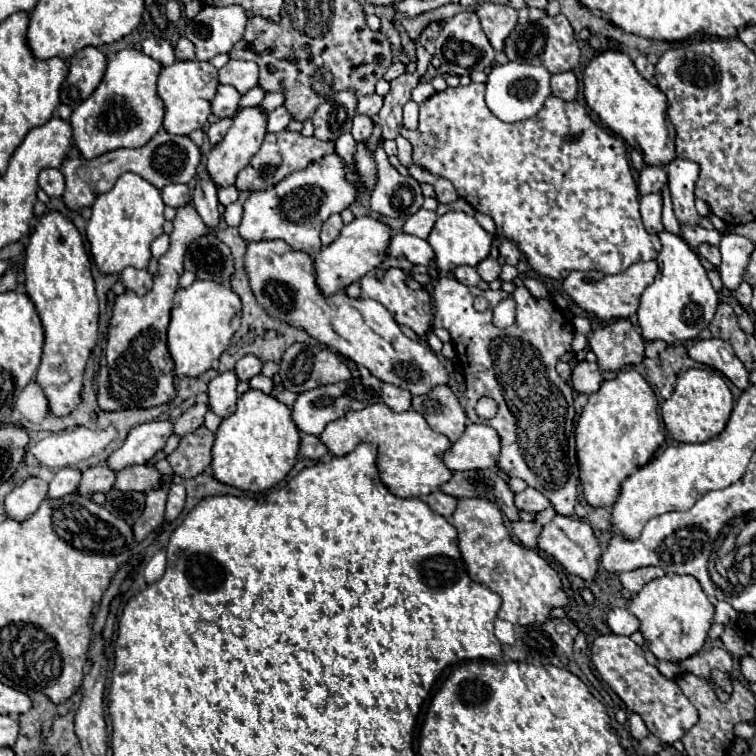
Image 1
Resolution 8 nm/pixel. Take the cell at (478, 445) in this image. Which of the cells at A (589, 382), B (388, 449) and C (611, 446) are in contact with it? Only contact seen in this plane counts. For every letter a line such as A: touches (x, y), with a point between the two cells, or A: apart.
A: apart
B: touches (443, 459)
C: apart

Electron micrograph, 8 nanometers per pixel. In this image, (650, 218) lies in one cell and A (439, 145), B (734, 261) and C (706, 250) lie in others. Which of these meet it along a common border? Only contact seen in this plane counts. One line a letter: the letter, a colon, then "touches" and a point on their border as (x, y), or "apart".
A: touches (642, 220)
B: apart
C: apart

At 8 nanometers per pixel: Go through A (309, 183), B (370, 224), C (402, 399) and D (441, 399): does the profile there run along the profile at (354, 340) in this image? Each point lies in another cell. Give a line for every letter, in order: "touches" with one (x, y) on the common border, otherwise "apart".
A: touches (285, 242)
B: touches (318, 282)
C: touches (400, 387)
D: touches (430, 390)

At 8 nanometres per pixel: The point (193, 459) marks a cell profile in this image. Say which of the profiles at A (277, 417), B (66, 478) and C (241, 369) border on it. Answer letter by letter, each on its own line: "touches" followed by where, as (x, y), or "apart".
A: touches (211, 450)
B: apart
C: apart

